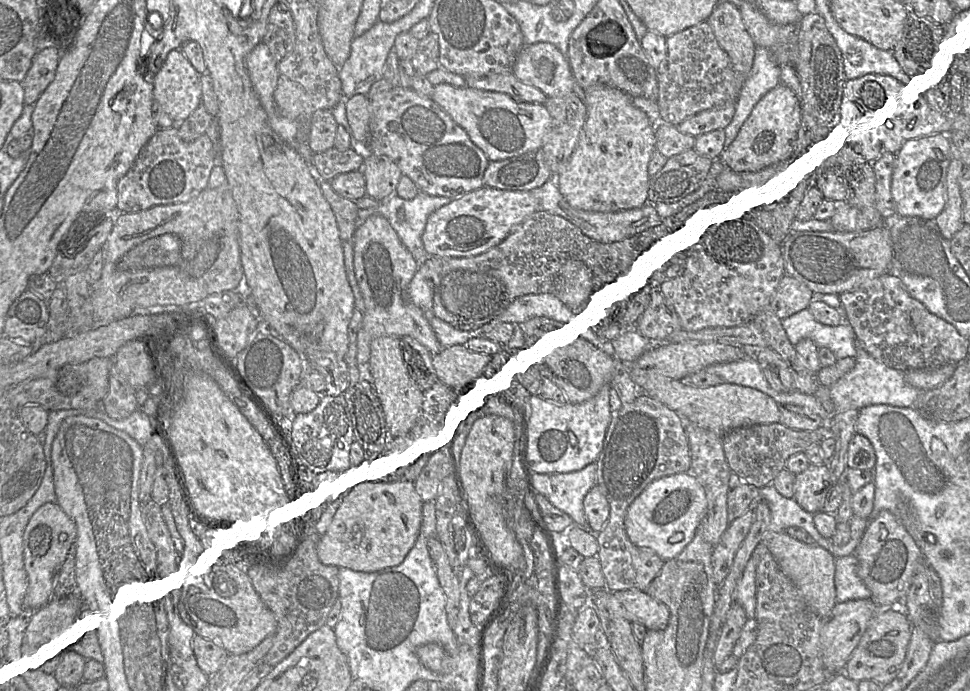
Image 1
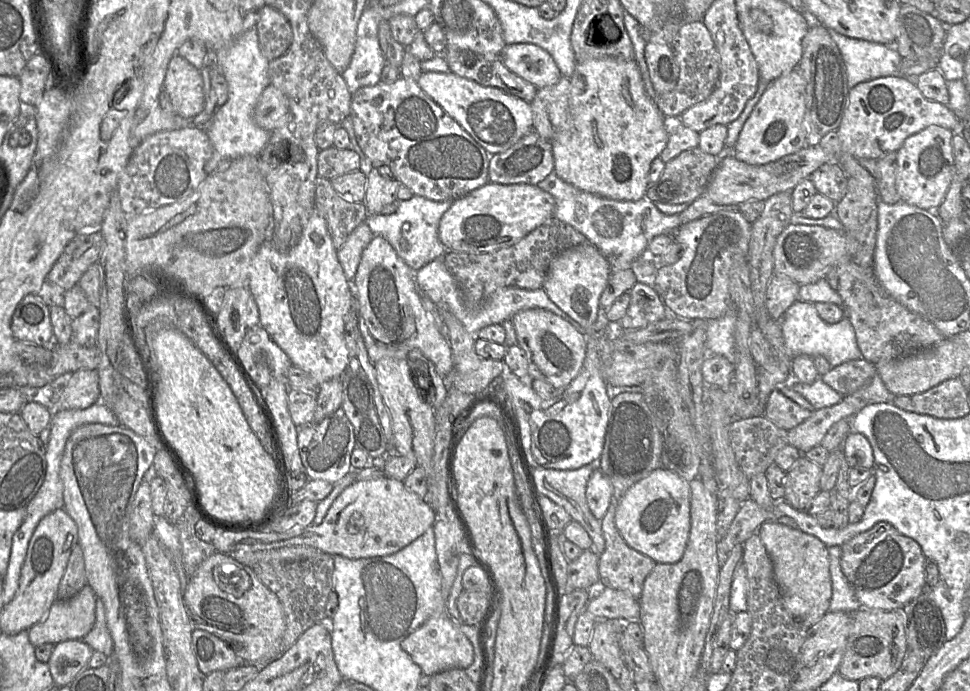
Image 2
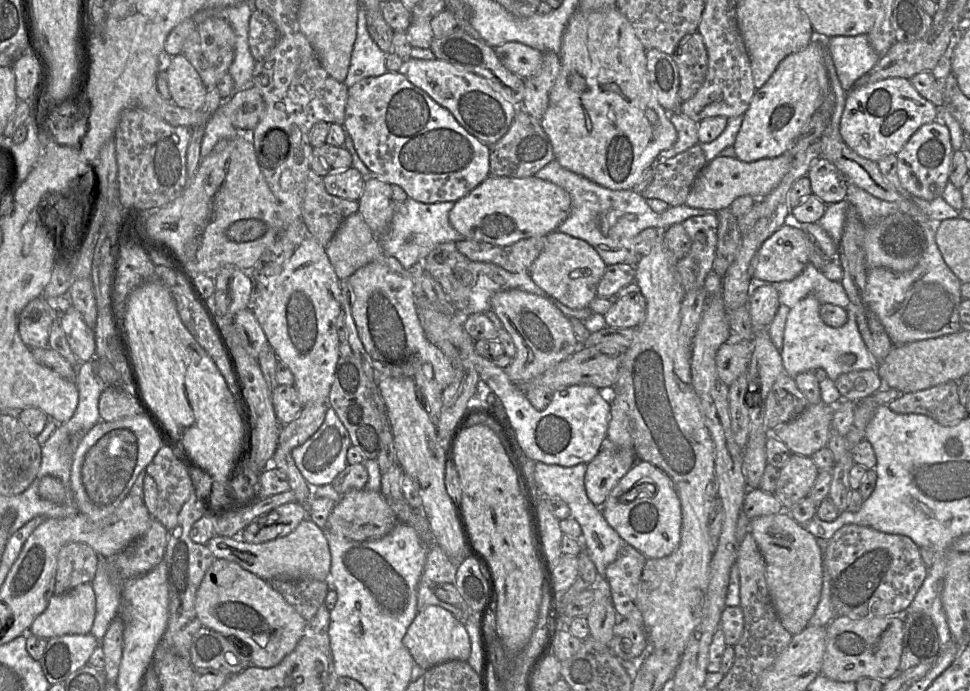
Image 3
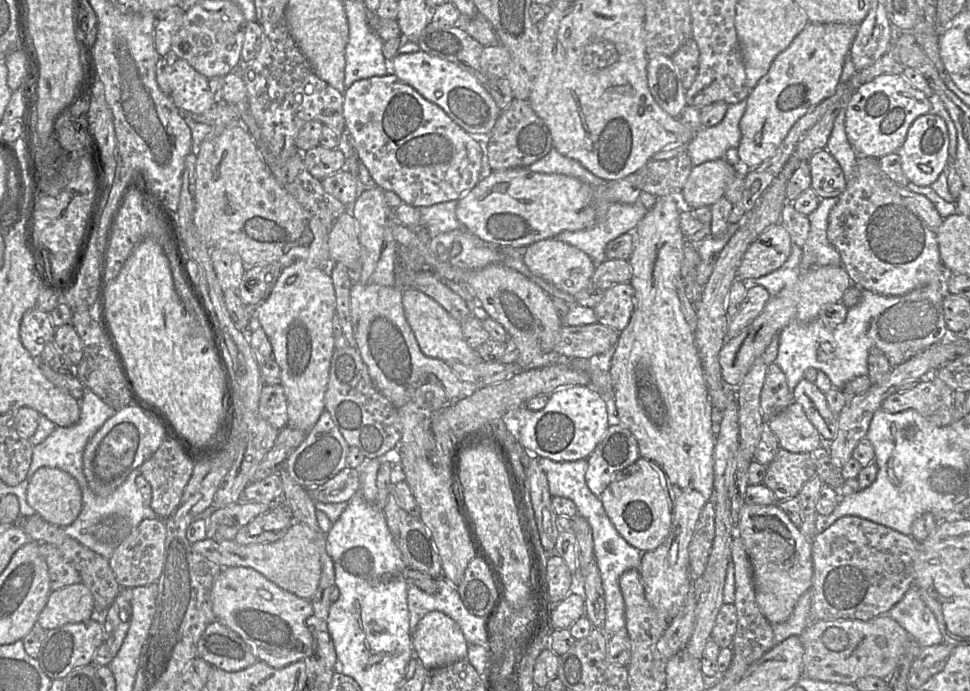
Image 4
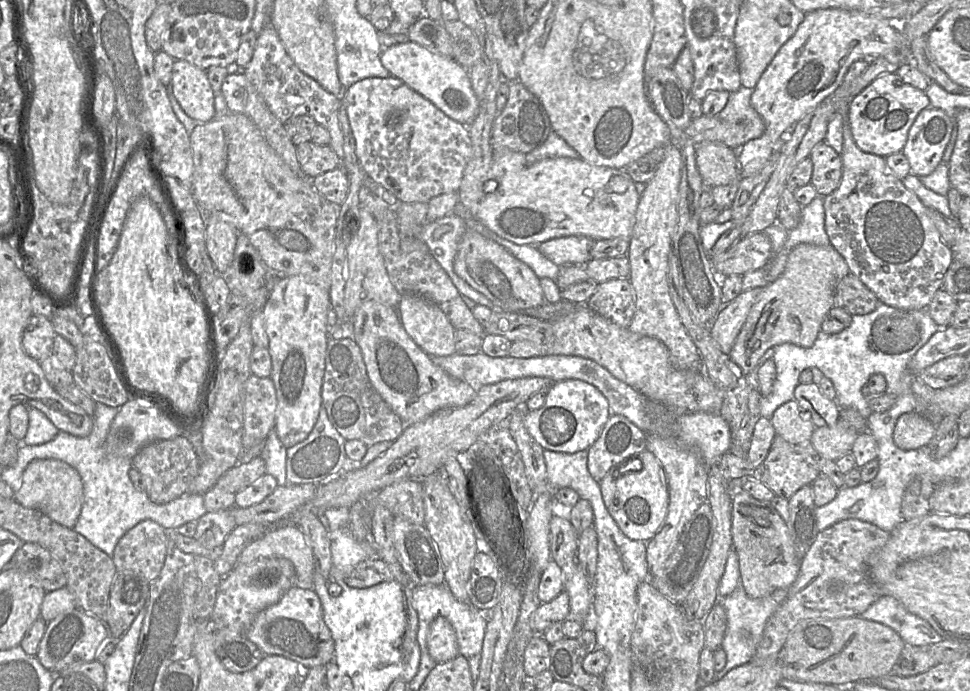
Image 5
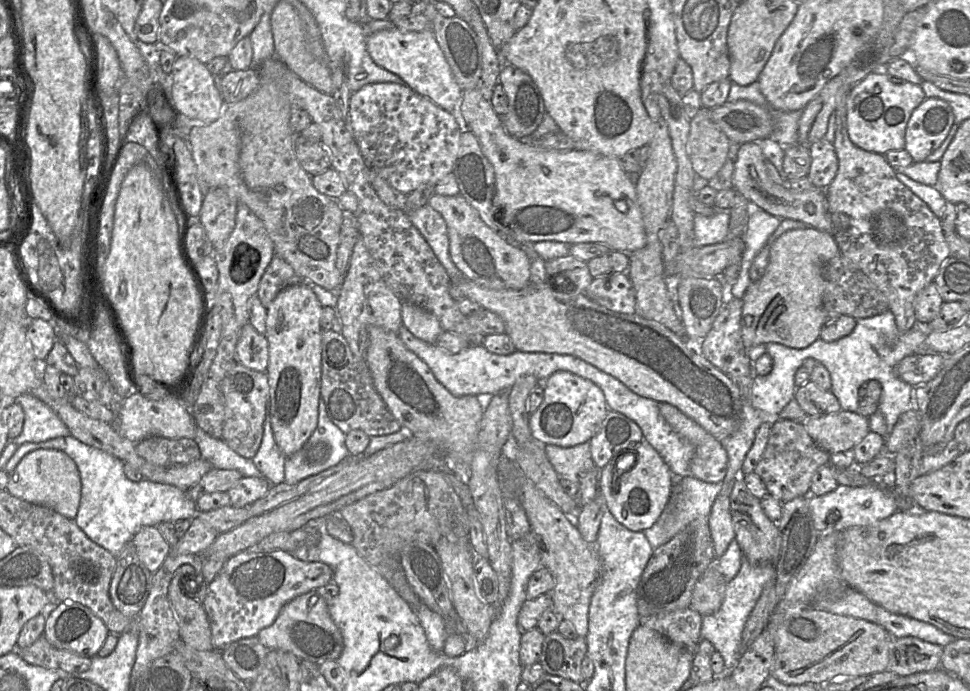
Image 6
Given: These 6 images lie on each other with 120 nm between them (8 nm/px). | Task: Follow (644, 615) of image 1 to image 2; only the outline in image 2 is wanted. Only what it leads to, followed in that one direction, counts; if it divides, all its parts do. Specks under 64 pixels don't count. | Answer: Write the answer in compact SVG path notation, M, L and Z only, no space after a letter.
M606 586L599 595L588 601L585 610L595 616L596 620L639 621L640 616L639 598L627 591Z

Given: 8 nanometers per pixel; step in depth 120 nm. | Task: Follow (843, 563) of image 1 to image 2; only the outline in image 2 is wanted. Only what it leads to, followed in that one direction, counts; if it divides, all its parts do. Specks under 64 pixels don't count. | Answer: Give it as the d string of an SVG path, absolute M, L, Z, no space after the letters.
M829 546L828 554L830 561L829 571L832 582L832 596L828 612L853 613L861 609L862 606L841 569L841 547Z

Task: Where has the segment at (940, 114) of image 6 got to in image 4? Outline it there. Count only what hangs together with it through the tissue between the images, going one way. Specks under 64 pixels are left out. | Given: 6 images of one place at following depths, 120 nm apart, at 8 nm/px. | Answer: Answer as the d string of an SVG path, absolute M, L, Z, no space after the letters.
M928 113L916 118L907 131L905 141L897 153L907 180L917 186L930 186L949 165L949 137L945 121Z

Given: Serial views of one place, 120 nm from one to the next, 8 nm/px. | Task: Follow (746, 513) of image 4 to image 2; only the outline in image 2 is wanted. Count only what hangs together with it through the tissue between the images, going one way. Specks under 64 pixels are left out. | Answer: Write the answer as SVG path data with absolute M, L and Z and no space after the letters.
M775 521L762 523L757 534L773 563L786 611L805 627L816 624L828 612L832 596L828 547L815 536Z

